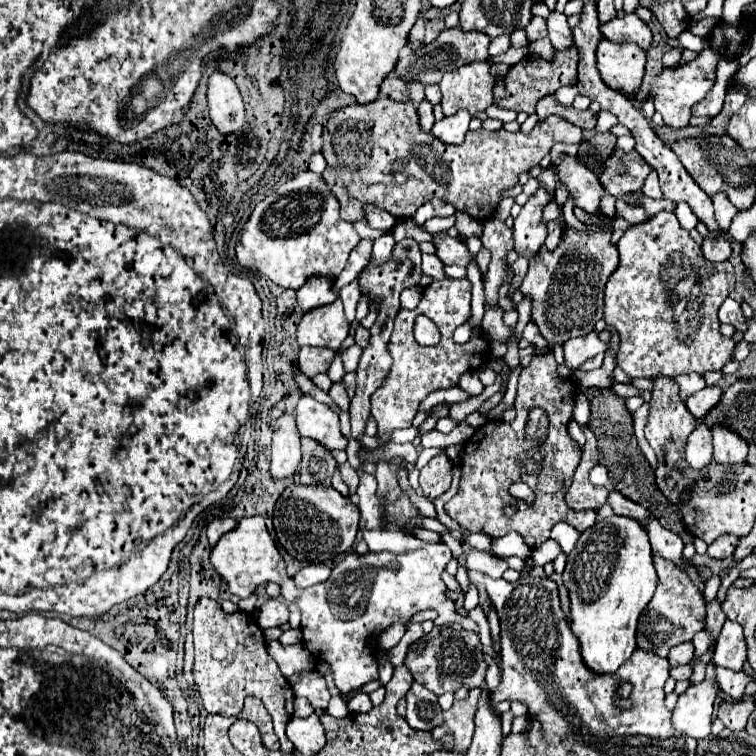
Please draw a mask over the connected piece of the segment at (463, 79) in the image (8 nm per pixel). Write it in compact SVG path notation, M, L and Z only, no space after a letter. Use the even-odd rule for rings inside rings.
M486 61L468 63L456 71L448 71L440 81L444 115L450 117L460 109L466 109L470 115L484 111L492 105L492 89L494 77Z

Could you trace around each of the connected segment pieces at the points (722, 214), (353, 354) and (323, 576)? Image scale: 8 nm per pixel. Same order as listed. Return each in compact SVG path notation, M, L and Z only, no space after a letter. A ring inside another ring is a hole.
M716 193L712 197L712 203L714 203L714 215L716 215L716 221L718 221L720 229L728 231L730 221L738 213L738 209L732 205L732 201L726 197L726 193Z
M356 343L344 351L342 355L342 360L346 373L354 372L357 370L361 354L362 348L358 346Z
M308 565L308 567L302 567L296 575L294 575L294 583L298 587L310 587L310 585L316 585L316 583L324 583L330 575L330 567L328 565Z

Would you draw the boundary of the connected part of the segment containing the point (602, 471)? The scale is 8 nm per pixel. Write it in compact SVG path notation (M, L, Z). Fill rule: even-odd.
M598 464L591 470L589 478L594 485L605 486L609 481L608 470L605 466Z

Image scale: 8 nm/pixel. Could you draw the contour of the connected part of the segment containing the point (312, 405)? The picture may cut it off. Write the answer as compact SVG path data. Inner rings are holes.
M308 395L298 401L296 425L302 437L310 437L328 449L346 449L348 441L340 433L338 415Z

